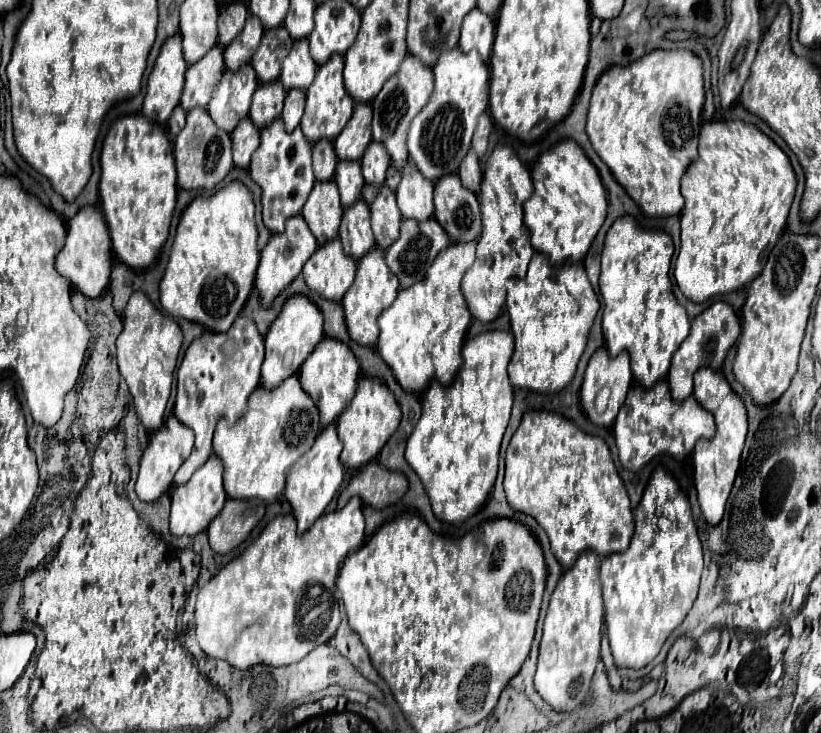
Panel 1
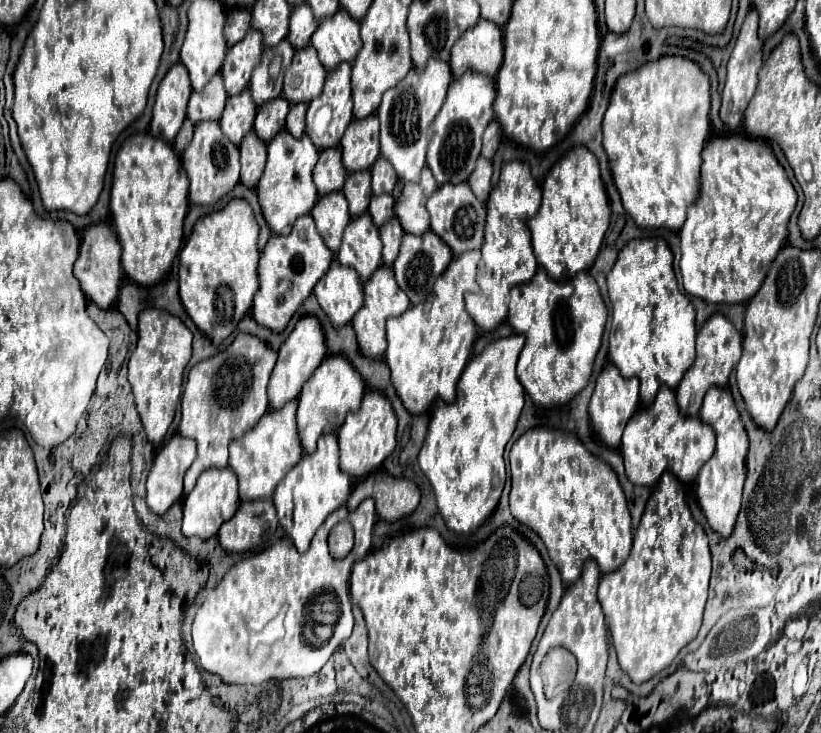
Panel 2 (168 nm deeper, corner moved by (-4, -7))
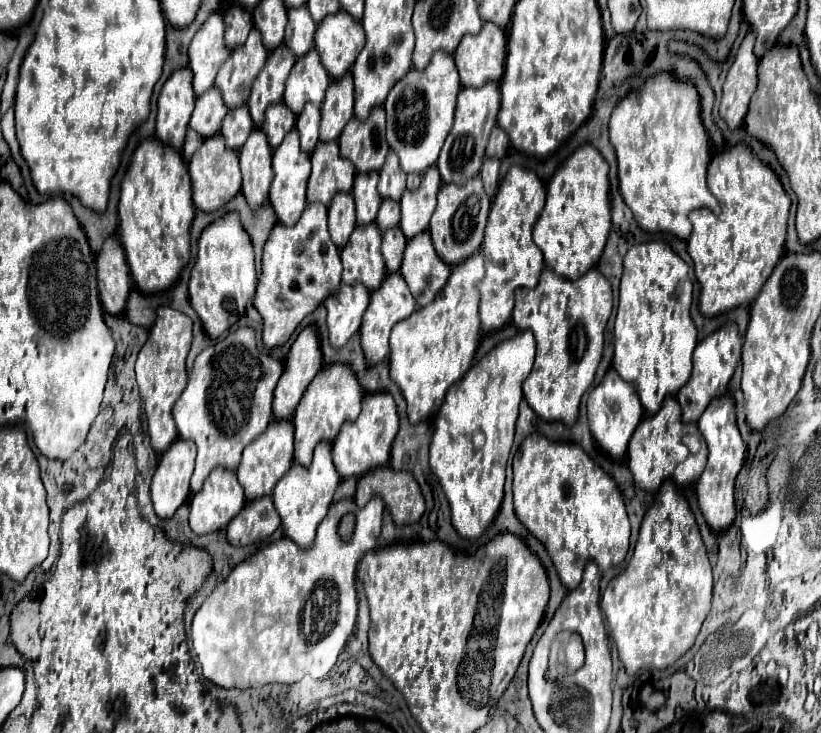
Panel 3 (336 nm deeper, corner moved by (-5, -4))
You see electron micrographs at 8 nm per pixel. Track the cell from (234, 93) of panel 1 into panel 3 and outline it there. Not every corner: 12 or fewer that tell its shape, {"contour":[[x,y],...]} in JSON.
{"contour":[[247,104],[227,112],[221,132],[239,150],[255,128]]}

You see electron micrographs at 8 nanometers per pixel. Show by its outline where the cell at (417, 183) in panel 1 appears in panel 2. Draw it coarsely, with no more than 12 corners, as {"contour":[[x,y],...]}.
{"contour":[[428,167],[406,183],[396,217],[406,233],[426,233],[426,201],[438,189]]}

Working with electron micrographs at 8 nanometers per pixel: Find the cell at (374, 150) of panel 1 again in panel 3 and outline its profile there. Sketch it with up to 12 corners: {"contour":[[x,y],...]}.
{"contour":[[391,150],[379,172],[379,194],[399,200],[405,172]]}

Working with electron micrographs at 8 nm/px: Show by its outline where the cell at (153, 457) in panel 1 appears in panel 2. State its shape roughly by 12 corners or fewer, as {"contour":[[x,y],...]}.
{"contour":[[174,435],[148,473],[146,503],[166,513],[182,497],[194,441]]}

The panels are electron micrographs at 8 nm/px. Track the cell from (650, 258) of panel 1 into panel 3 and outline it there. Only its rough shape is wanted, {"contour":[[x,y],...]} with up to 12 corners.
{"contour":[[625,254],[613,368],[651,416],[691,374],[687,264]]}

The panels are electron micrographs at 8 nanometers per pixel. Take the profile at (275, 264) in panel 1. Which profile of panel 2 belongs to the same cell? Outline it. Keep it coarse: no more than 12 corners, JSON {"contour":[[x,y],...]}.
{"contour":[[310,213],[260,257],[256,323],[282,333],[334,253]]}

